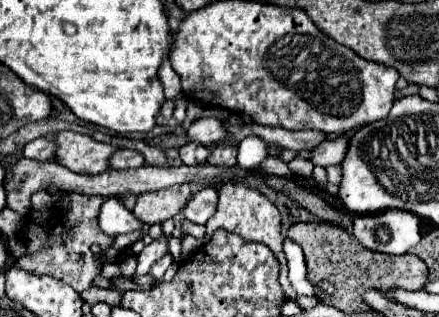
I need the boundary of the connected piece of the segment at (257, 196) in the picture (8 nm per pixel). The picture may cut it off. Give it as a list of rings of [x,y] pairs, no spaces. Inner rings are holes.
[[[228,182],[225,185],[221,185],[218,190],[218,205],[215,215],[205,223],[205,227],[207,227],[207,235],[211,235],[215,229],[221,227],[221,229],[227,229],[227,231],[239,235],[241,239],[267,245],[277,255],[277,259],[281,263],[279,281],[281,281],[281,287],[285,291],[285,297],[293,299],[293,301],[297,299],[297,293],[295,293],[293,285],[287,279],[287,261],[285,261],[283,237],[281,237],[281,213],[279,213],[279,209],[265,195],[261,195],[259,191],[241,183]]]

